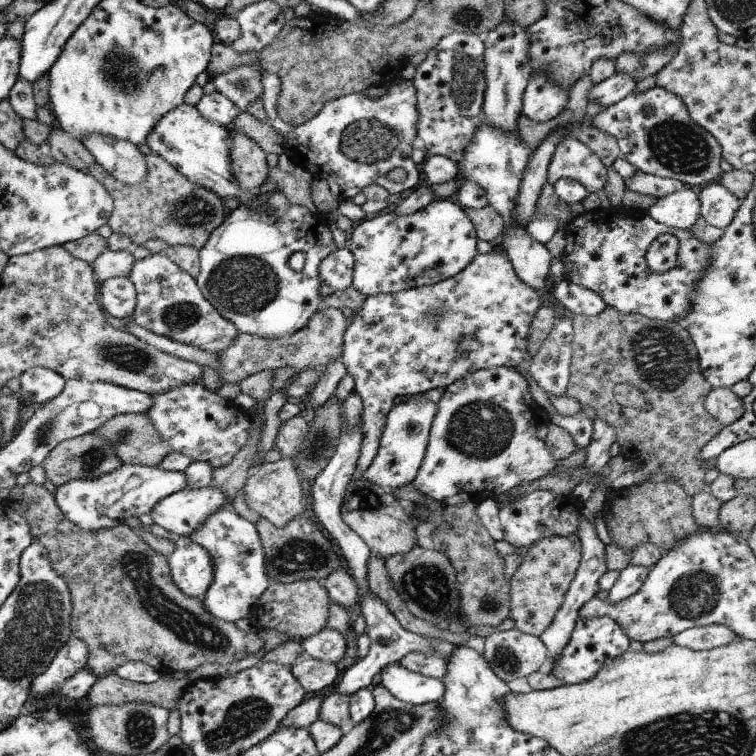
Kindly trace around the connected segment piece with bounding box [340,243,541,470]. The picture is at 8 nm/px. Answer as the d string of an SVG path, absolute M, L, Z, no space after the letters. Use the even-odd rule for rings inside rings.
M497 243L491 252L477 254L466 268L449 279L433 285L411 286L397 293L365 297L360 309L349 314L348 328L342 335L340 356L346 373L353 378L353 391L362 403L359 423L362 424L364 438L356 469L365 470L373 461L384 419L396 396L409 398L432 389L444 389L478 369L525 366L528 328L540 304L539 296L515 275Z

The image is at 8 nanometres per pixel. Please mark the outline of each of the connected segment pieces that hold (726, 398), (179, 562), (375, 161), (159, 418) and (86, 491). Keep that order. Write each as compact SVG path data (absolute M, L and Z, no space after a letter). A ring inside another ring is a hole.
M720 387L711 390L704 399L704 410L722 426L736 422L743 415L742 400L730 391Z
M175 537L174 539L174 550L166 558L172 582L186 596L203 601L206 589L214 580L214 562L201 545L192 542L189 537Z
M260 71L260 98L263 109L267 115L269 124L282 139L281 148L287 159L294 165L295 169L304 169L314 178L325 180L329 185L329 191L337 200L351 199L355 194L361 193L363 188L376 183L381 186L395 200L417 188L422 177L418 166L415 166L410 158L410 151L417 144L415 124L419 118L416 109L416 95L412 88L411 80L389 82L387 93L383 96L368 98L361 93L350 93L328 101L313 118L303 122L301 125L285 124L277 117L275 111L276 101L280 92L279 78L272 73ZM394 168L405 171L403 182L392 182L387 179L387 173Z
M201 383L182 385L159 395L149 395L154 404L146 416L150 419L155 431L161 436L171 452L177 452L191 458L191 461L213 463L212 468L227 465L231 458L245 445L251 416L249 412L231 404L222 402L215 392L207 390Z
M121 464L109 475L94 480L74 479L56 488L53 499L62 516L83 531L96 532L117 527L131 516L150 514L163 498L188 484L184 472L165 471L146 465Z

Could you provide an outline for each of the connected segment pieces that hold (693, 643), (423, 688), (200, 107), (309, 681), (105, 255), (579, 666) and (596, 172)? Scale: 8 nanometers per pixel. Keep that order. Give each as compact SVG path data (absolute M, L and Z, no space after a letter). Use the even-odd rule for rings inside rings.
M711 624L683 630L672 639L672 644L693 651L701 651L714 647L723 647L741 638L728 627Z
M398 663L385 666L380 671L379 682L391 696L411 705L437 703L444 694L442 681L411 673Z
M216 91L205 94L194 108L205 120L223 127L231 127L233 118L239 114L238 106Z
M303 655L290 666L290 672L305 693L314 695L329 686L337 676L336 667Z
M106 249L101 252L90 265L97 282L108 280L112 277L127 277L135 260L131 250L111 251Z
M606 615L597 617L579 617L568 644L559 654L551 674L565 685L575 685L581 681L593 679L600 672L602 663L615 659L629 649L630 639L621 628Z
M563 136L547 166L546 183L553 185L561 178L574 179L587 194L596 193L605 186L607 170L585 144Z

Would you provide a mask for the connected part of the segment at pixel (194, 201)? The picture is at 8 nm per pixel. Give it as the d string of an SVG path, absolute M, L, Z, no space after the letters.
M154 153L144 156L148 169L146 178L135 185L123 185L114 180L95 163L88 174L103 186L112 199L113 211L107 225L113 233L126 235L132 247L149 239L158 239L166 245L188 245L199 251L209 239L211 232L223 223L227 210L222 198L186 180L163 158Z

